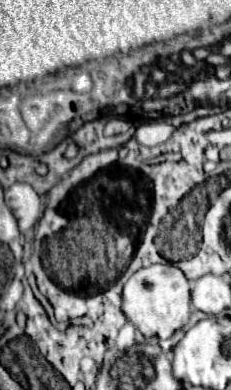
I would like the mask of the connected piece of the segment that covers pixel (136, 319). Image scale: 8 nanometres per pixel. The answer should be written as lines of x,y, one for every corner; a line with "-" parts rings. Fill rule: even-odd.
156,263
150,267
138,269
122,289
122,313
126,319
136,325
136,329
146,337
168,339
190,319
190,289
186,275
172,263

